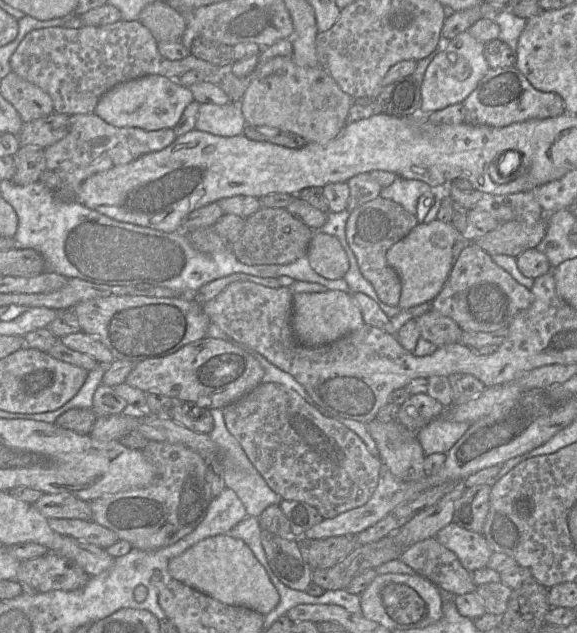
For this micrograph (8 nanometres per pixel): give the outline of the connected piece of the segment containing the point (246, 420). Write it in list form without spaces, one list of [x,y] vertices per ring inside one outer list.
[[[262,382],[246,396],[224,407],[223,414],[228,431],[240,443],[249,460],[263,476],[268,486],[284,500],[300,501],[313,506],[325,519],[334,518],[343,512],[364,505],[370,499],[378,485],[379,471],[382,466],[379,456],[373,456],[357,434],[335,419],[323,416],[315,407],[308,404],[296,391],[283,384]]]

